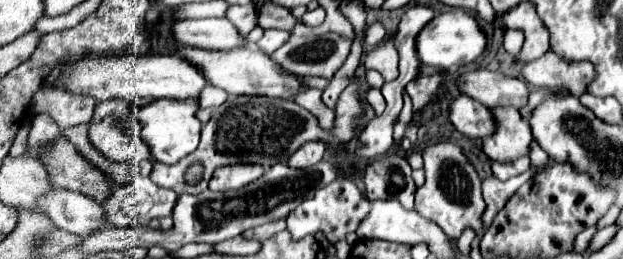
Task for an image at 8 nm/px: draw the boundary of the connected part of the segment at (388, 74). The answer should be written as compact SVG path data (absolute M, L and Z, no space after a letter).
M397 32L389 34L379 46L375 46L371 52L367 52L365 56L365 68L367 70L377 70L385 82L395 80L397 72L399 72L399 52L393 44L393 36Z

